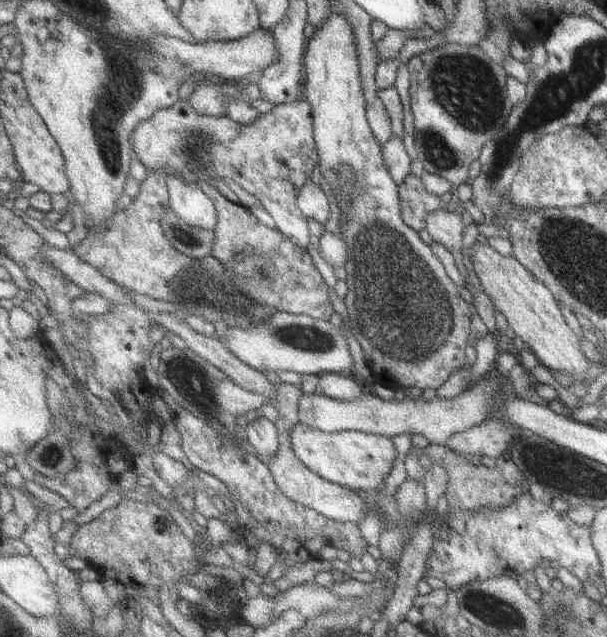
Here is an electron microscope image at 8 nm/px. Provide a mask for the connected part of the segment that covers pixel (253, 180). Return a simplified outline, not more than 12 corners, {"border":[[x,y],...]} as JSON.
{"border":[[178,101],[133,133],[152,173],[229,178],[310,244],[319,166],[308,101],[250,124]]}

